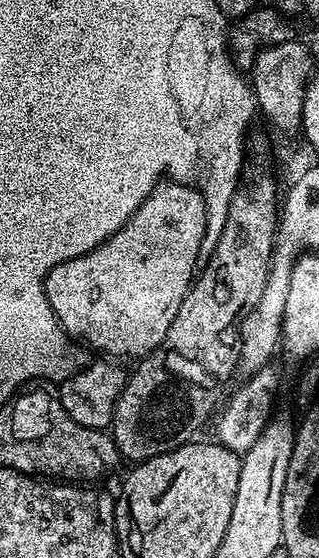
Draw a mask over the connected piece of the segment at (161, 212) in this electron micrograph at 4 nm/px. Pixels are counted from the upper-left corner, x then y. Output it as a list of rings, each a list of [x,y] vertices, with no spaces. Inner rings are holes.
[[[159,184],[155,186],[154,190],[142,201],[140,208],[136,208],[136,212],[126,222],[126,225],[120,227],[108,240],[101,242],[95,250],[90,250],[79,258],[73,258],[67,262],[56,264],[56,268],[52,268],[46,274],[48,304],[52,308],[55,316],[58,317],[58,323],[60,323],[63,330],[71,338],[77,340],[79,343],[85,344],[91,351],[93,351],[92,349],[99,350],[102,353],[99,355],[109,356],[114,360],[122,360],[118,358],[141,360],[146,355],[152,353],[164,340],[164,336],[168,332],[172,320],[176,320],[176,312],[180,312],[180,304],[184,304],[184,296],[189,292],[190,284],[196,277],[196,267],[199,265],[198,254],[201,255],[203,253],[202,241],[206,235],[206,205],[202,199],[201,192],[196,188],[191,188],[185,184],[166,185]]]

